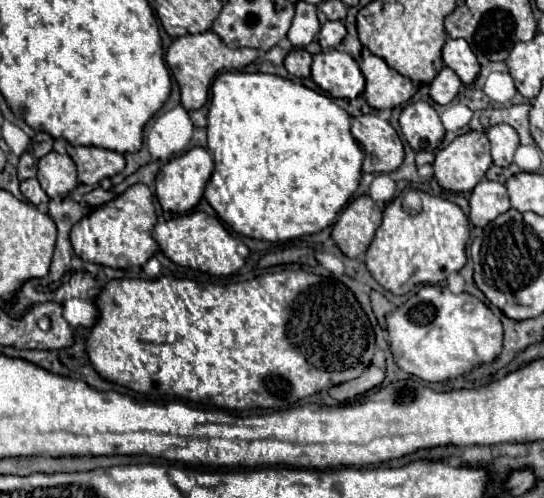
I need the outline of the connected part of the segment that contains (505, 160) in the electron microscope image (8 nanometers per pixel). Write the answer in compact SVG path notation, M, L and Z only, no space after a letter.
M495 124L487 130L487 138L491 142L491 156L497 166L509 166L513 162L513 154L519 146L519 136L509 124Z

